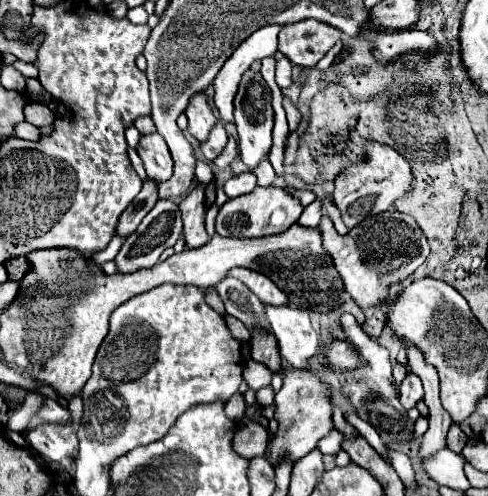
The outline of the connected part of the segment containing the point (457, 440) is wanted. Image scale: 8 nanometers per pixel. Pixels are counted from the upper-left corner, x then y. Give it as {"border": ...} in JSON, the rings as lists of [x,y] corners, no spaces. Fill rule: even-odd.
{"border":[[[451,427],[449,435],[447,435],[447,447],[451,451],[455,451],[455,453],[461,453],[461,449],[465,447],[465,443],[467,443],[467,437],[461,431],[461,427]]]}

